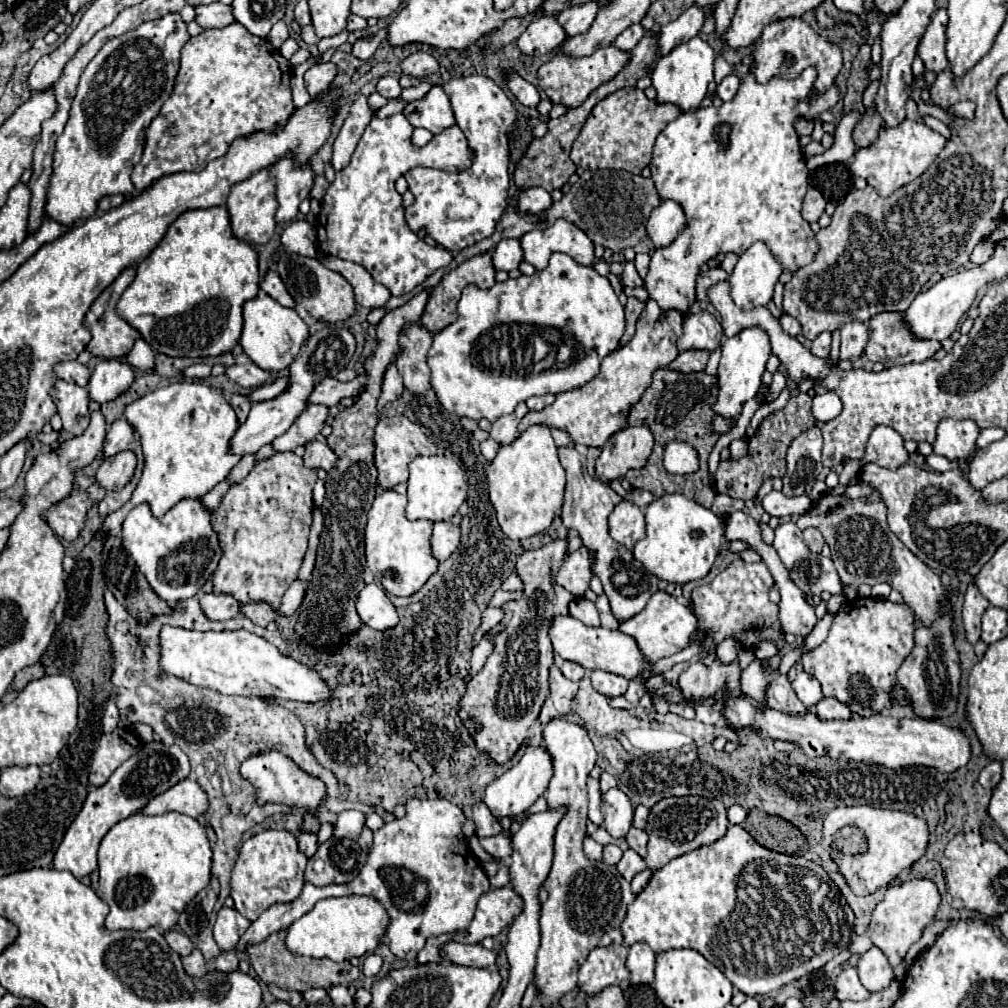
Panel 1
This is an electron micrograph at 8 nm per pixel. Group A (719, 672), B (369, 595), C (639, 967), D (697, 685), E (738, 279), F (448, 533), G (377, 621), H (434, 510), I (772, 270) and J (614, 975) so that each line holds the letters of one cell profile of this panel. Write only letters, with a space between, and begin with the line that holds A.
A D
B G
C
E I
F
H
J

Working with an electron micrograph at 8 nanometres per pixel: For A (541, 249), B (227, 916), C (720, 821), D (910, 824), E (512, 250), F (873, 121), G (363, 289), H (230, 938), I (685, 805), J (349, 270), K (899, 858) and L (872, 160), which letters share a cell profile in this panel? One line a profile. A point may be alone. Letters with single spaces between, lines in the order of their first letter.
A
B H
C I
D K
E
F
G J
L

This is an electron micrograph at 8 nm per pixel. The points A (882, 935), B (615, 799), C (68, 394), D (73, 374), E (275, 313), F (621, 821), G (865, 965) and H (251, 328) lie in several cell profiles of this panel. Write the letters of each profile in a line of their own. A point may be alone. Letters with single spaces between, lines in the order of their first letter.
A
B F
C
D
E H
G

